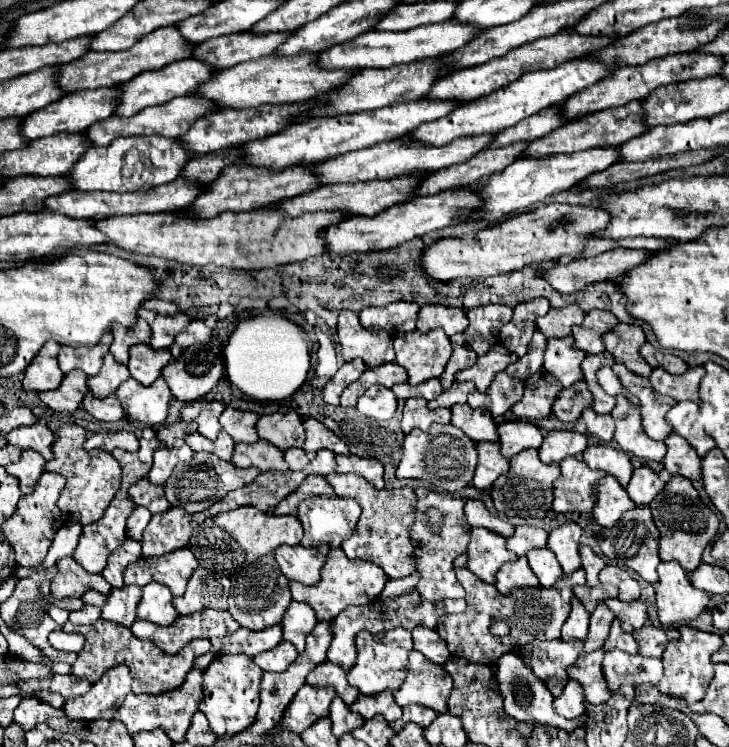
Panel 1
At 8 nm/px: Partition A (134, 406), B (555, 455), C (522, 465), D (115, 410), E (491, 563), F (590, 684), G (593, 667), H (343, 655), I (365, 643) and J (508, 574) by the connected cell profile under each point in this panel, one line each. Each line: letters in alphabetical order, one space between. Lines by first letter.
A
B
C
D
E
F G
H
I
J

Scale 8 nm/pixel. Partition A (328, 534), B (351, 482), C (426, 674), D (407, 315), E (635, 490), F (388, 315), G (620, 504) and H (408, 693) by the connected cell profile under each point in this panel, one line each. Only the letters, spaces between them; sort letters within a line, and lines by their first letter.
A
B
C H
D F
E
G

